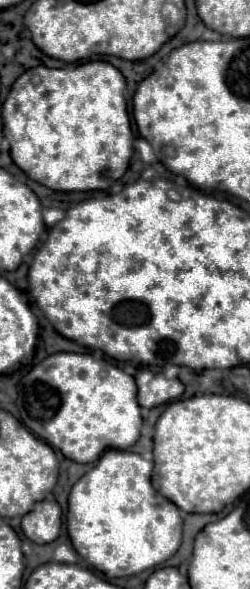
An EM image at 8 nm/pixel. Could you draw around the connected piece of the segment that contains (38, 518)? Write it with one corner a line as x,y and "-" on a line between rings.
41,501
29,511
23,521
21,529
25,537
33,543
51,543
59,537
61,529
61,507
57,501

